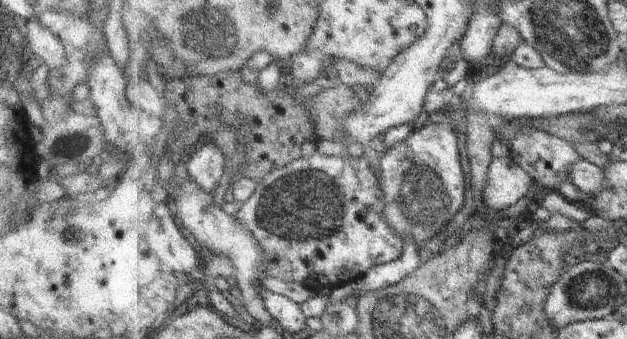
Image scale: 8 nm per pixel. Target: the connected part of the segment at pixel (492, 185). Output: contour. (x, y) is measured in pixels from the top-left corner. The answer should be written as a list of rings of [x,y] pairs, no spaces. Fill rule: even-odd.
[[[509,156],[494,158],[484,187],[484,203],[487,209],[497,212],[507,209],[525,195],[529,195],[531,176]]]

